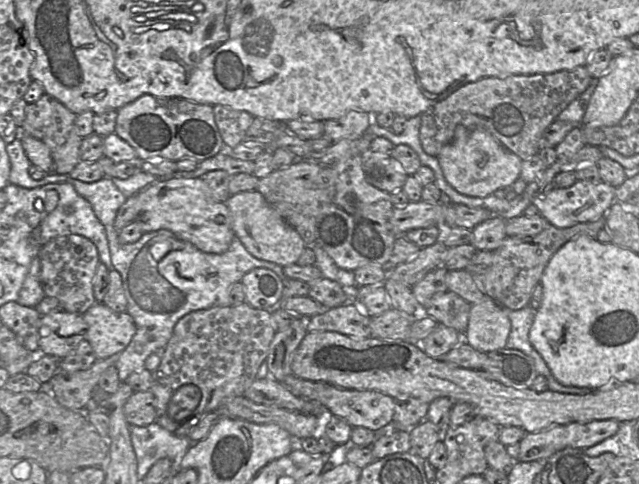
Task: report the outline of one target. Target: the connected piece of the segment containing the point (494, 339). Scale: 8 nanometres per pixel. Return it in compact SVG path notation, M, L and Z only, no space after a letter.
M490 297L472 304L463 341L474 349L489 353L506 348L511 321L500 304Z

